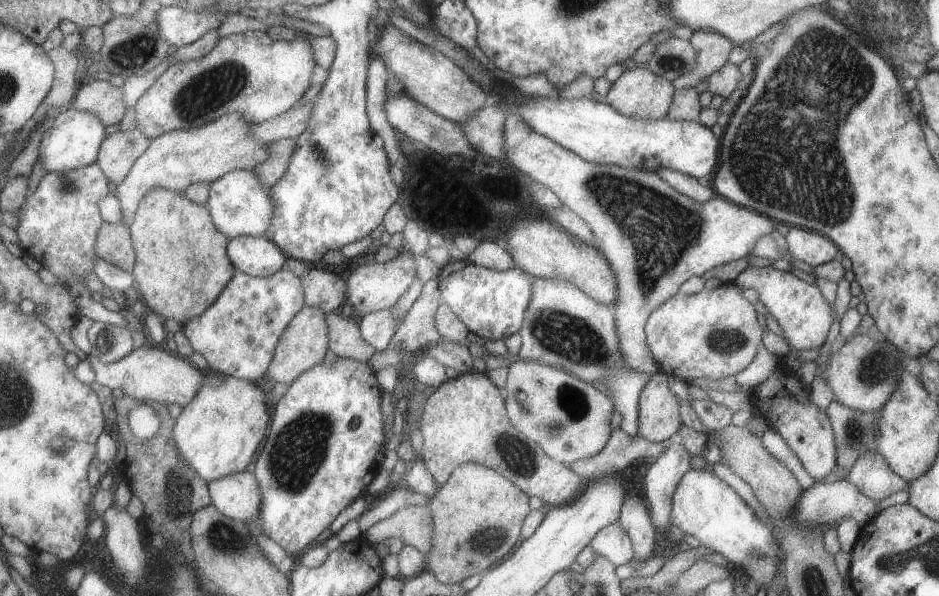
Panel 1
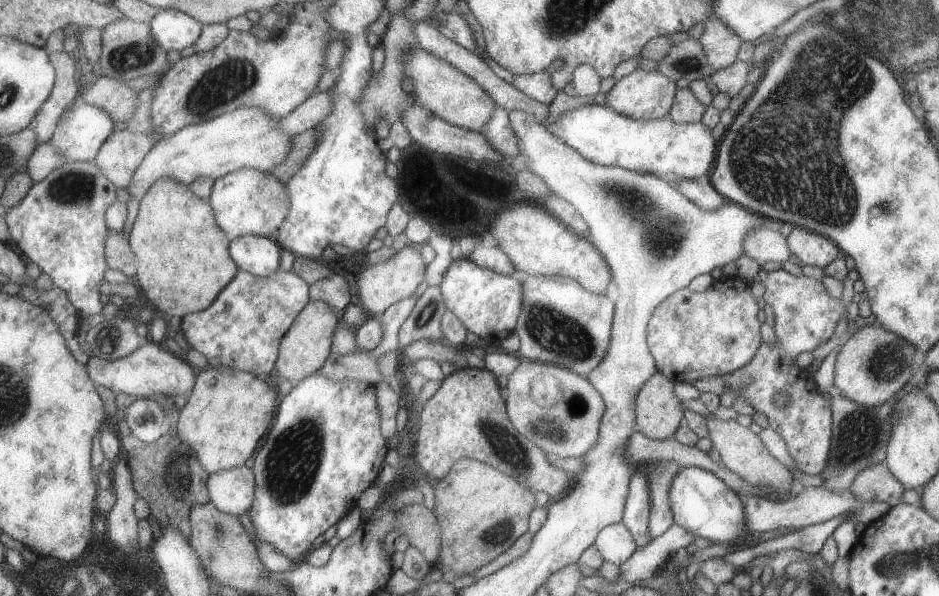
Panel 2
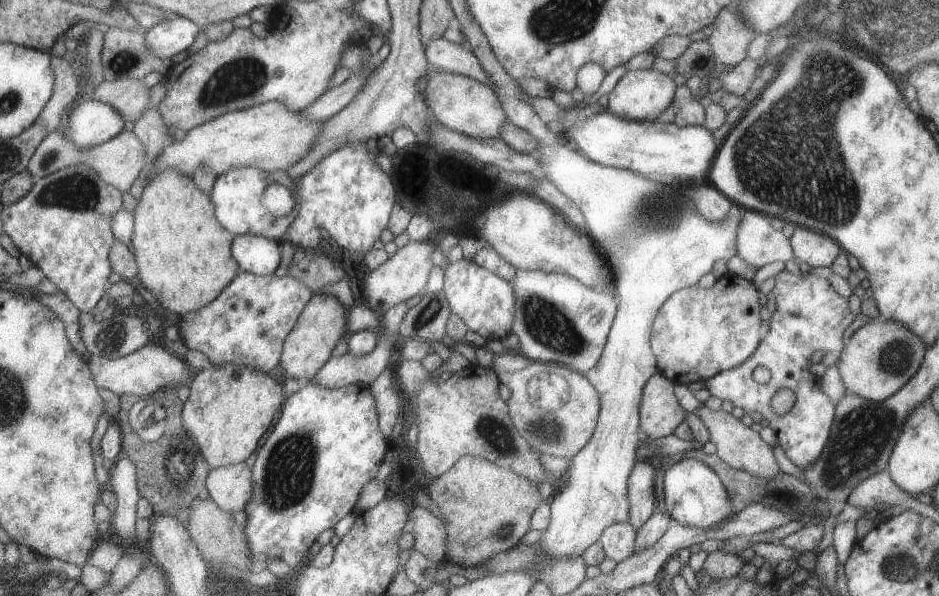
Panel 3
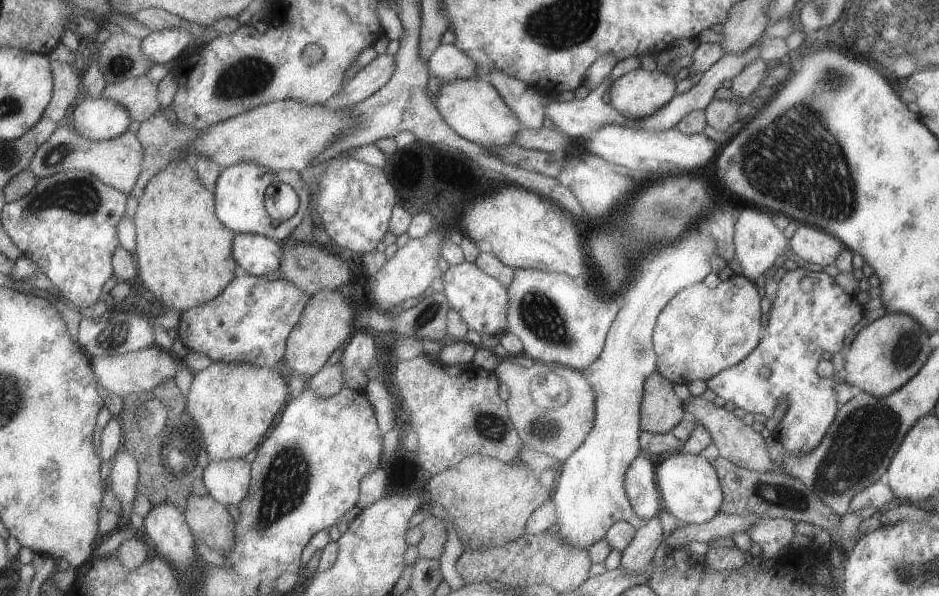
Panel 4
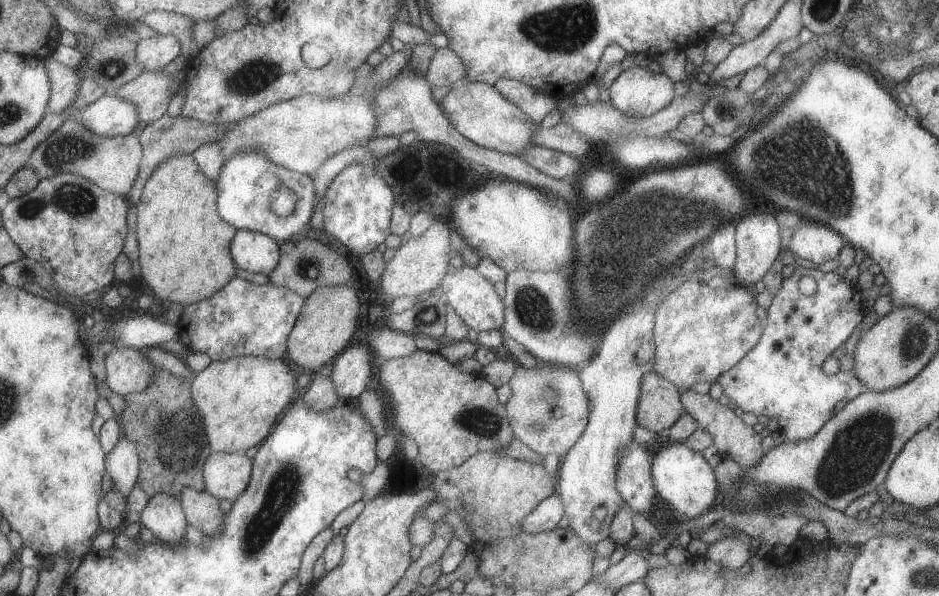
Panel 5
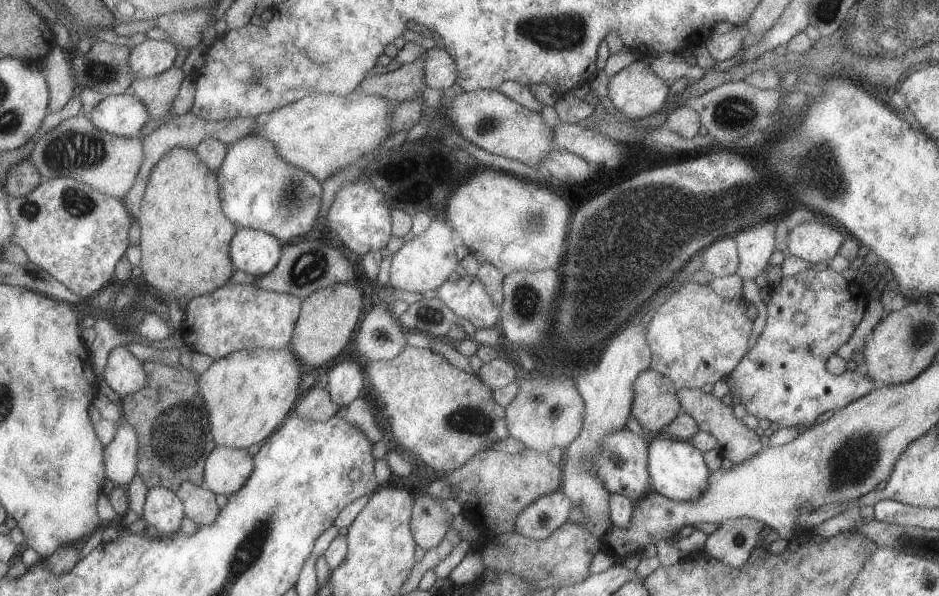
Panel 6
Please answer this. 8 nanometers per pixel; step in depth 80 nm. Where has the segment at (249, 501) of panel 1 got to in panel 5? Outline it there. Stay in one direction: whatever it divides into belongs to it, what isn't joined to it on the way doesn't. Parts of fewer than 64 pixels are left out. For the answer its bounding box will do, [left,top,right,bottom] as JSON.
[202,453,252,503]

